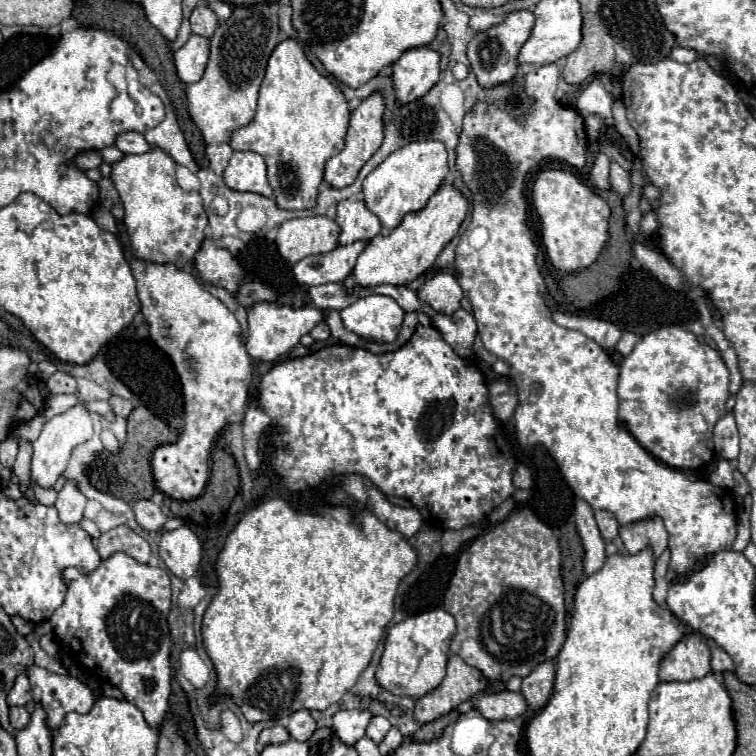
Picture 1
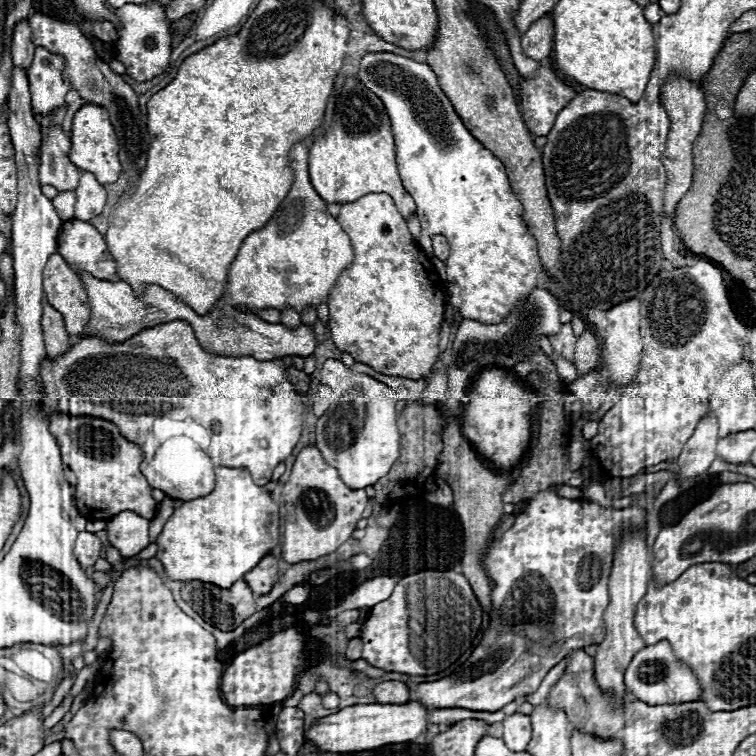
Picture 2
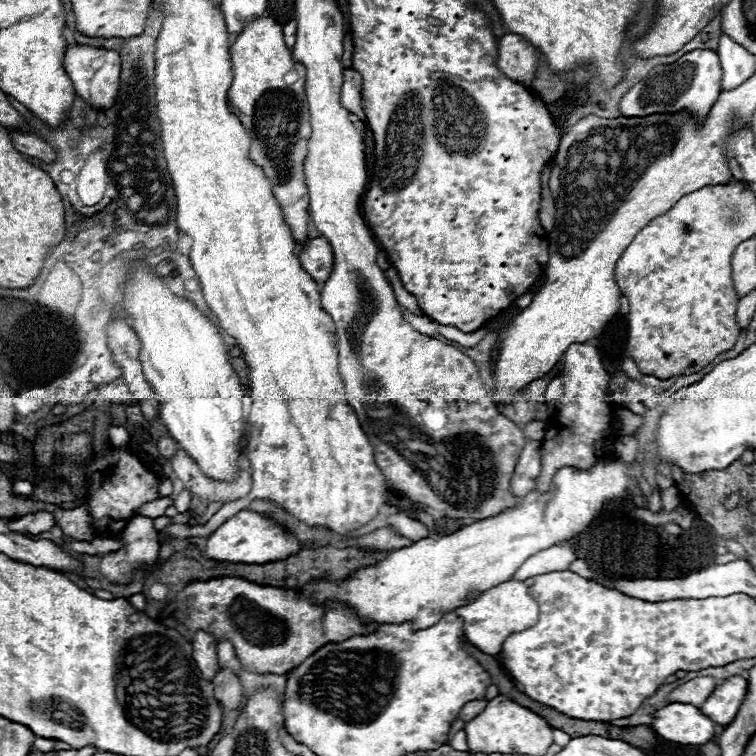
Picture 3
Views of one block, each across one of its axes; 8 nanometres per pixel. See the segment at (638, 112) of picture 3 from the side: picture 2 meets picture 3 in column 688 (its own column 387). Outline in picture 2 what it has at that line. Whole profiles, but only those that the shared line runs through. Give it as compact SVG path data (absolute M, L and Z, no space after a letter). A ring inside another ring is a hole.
M372 52L362 58L358 78L384 102L388 110L392 134L396 140L400 176L404 188L410 192L418 206L416 214L420 216L421 223L419 244L426 255L431 257L434 234L448 238L450 258L446 260L446 272L450 306L446 310L446 320L450 320L448 316L452 314L460 314L462 318L478 320L484 324L502 322L508 312L530 294L534 286L544 286L548 280L542 276L544 268L538 256L536 238L522 222L522 204L512 194L502 162L466 130L450 100L440 90L436 74L428 64L390 52Z

